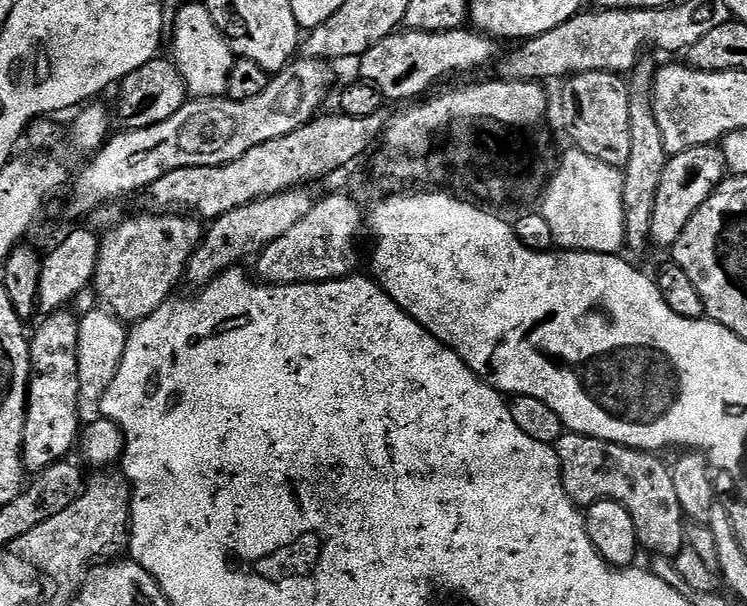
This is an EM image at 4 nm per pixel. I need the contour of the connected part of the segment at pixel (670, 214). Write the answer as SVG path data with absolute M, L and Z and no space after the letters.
M701 146L671 157L664 165L662 182L656 191L652 240L665 246L675 244L682 230L686 230L686 222L694 218L696 211L710 199L721 184L725 183L725 180L726 165L723 151L719 147Z

